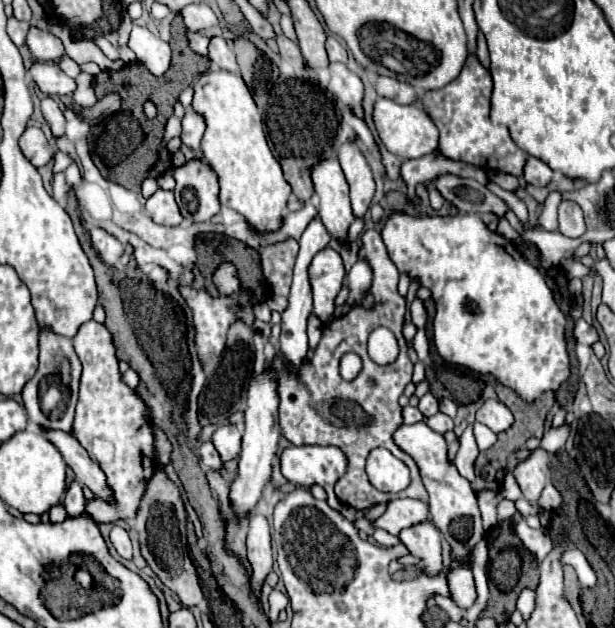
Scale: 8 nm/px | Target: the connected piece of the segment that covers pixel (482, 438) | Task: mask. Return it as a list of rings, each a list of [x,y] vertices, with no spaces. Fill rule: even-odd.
[[[475,426],[475,436],[477,436],[477,444],[479,444],[479,450],[487,450],[495,440],[497,440],[497,436],[491,432],[491,430],[487,430],[485,426]]]

